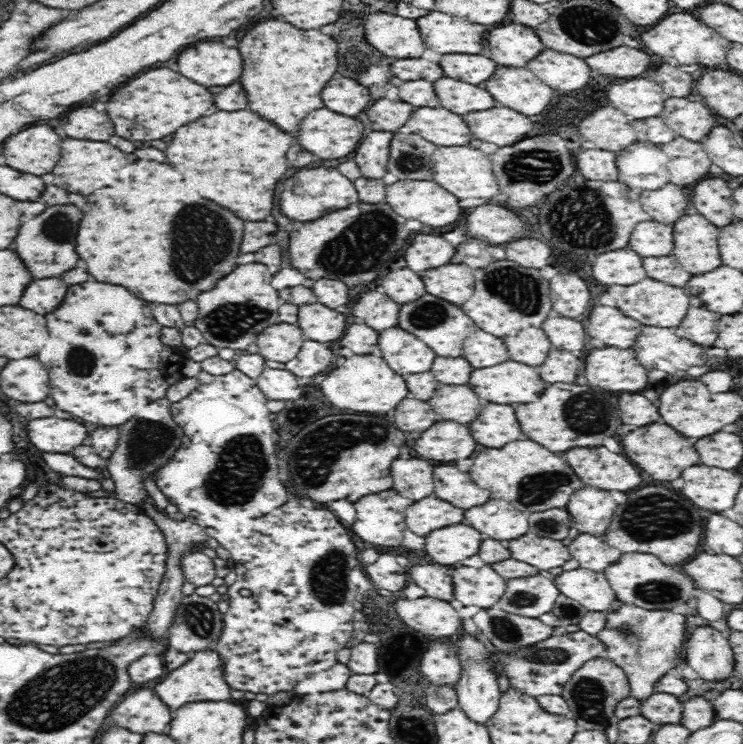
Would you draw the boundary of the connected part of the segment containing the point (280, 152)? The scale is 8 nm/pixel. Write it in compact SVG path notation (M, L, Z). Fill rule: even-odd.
M218 110L212 116L204 116L202 120L178 128L172 142L166 148L166 156L168 162L178 168L184 184L194 192L200 192L202 198L210 198L216 204L236 212L242 220L264 220L272 212L274 188L284 178L284 172L288 168L286 152L290 146L292 146L292 136L288 132L276 128L272 122L256 116L254 112Z

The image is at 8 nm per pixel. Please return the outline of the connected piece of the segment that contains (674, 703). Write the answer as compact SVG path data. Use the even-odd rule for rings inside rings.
M666 692L652 694L641 702L640 714L652 721L656 726L680 724L683 703L676 696Z

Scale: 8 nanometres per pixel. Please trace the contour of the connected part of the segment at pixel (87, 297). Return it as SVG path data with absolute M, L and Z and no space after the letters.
M84 282L84 284L74 284L74 286L68 287L68 294L64 298L64 302L60 304L60 308L56 308L52 314L46 316L46 322L48 322L48 332L50 332L50 344L46 344L40 354L38 354L38 360L46 366L46 370L50 372L50 396L52 400L58 404L60 410L66 410L78 418L82 418L84 422L92 422L92 424L100 424L100 426L106 427L120 427L128 423L134 415L146 407L148 402L154 402L158 398L165 396L168 386L180 382L182 378L182 363L185 360L183 353L179 347L169 347L162 344L160 341L161 324L156 322L153 315L153 307L155 303L148 302L147 300L140 300L140 297L132 294L127 288L122 288L116 284L102 284L102 282Z

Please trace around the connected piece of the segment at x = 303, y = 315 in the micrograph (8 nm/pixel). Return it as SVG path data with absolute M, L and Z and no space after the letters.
M305 304L298 307L296 326L306 339L330 343L330 340L342 338L346 318L344 314L330 310L324 304Z

